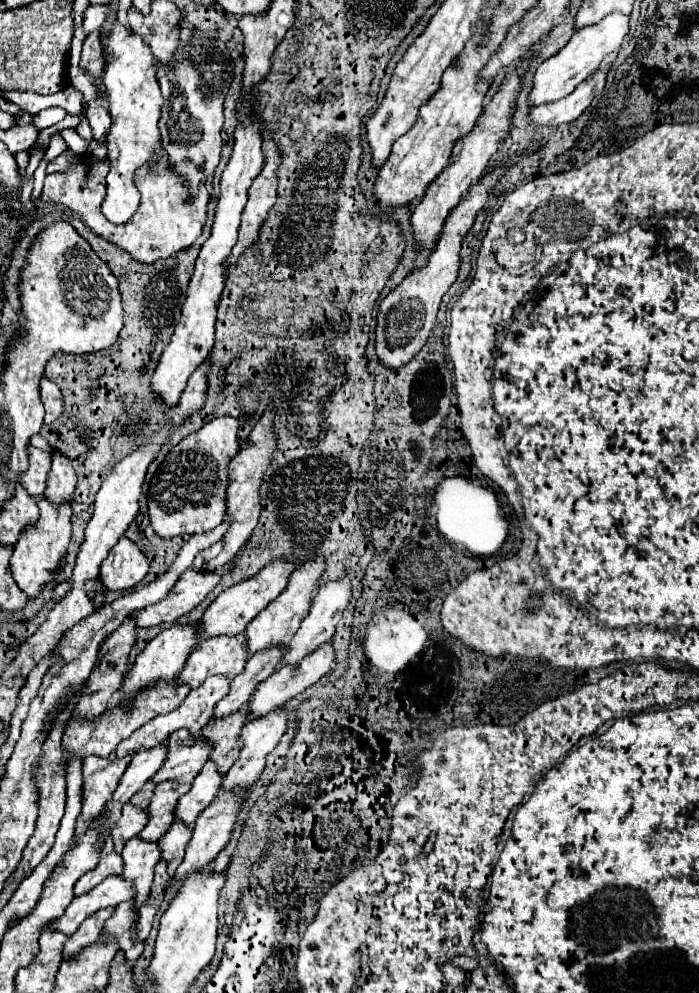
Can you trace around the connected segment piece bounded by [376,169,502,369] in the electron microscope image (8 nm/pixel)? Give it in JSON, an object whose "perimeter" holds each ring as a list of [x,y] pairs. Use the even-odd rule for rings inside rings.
{"perimeter":[[[496,169],[492,173],[486,173],[478,185],[470,187],[470,191],[462,197],[458,207],[450,213],[450,217],[444,223],[442,233],[438,235],[438,241],[434,245],[434,251],[428,259],[428,263],[414,273],[410,273],[394,291],[386,295],[386,299],[380,303],[378,309],[378,325],[376,325],[376,355],[378,361],[388,369],[400,369],[406,363],[414,359],[414,355],[424,347],[434,321],[436,313],[442,301],[442,295],[448,291],[448,287],[456,281],[458,267],[460,267],[460,243],[466,231],[472,227],[476,213],[482,209],[482,205],[488,199],[490,189],[494,187],[496,179],[502,177],[502,171]]]}

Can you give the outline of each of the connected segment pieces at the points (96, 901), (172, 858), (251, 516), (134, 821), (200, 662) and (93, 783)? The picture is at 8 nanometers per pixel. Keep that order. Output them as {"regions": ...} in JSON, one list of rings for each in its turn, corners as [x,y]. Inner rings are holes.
{"regions":[[[[108,877],[100,885],[96,885],[92,891],[80,897],[74,897],[74,901],[66,907],[64,915],[50,921],[42,931],[54,929],[64,935],[72,935],[78,929],[78,925],[90,915],[94,915],[96,911],[104,907],[116,907],[118,903],[130,901],[132,897],[134,897],[132,883],[128,883],[122,877]]],[[[176,821],[176,823],[172,823],[170,831],[166,831],[156,841],[158,847],[160,847],[160,851],[162,851],[162,859],[168,863],[168,875],[170,877],[176,873],[178,865],[184,859],[184,847],[186,847],[190,835],[192,835],[192,831],[184,823]]],[[[268,407],[266,413],[262,415],[262,419],[256,423],[256,427],[250,433],[250,441],[252,445],[248,449],[240,449],[240,453],[228,463],[228,499],[226,499],[226,517],[224,521],[228,523],[228,531],[222,537],[224,549],[222,553],[208,561],[208,571],[214,571],[216,567],[222,567],[224,563],[232,561],[238,551],[244,547],[244,543],[248,541],[252,529],[258,523],[260,517],[260,499],[258,499],[258,487],[262,483],[262,475],[266,471],[266,467],[270,465],[272,459],[272,451],[274,451],[274,439],[272,439],[272,417],[274,417],[274,409]]],[[[124,803],[122,807],[122,817],[116,823],[114,831],[112,831],[112,839],[114,839],[114,851],[120,853],[124,843],[132,837],[136,837],[148,823],[148,815],[144,809],[138,809],[130,803]]],[[[244,633],[236,637],[212,637],[190,653],[182,673],[178,675],[178,683],[196,689],[206,677],[212,675],[234,679],[244,669],[246,659],[248,653]]],[[[84,757],[82,759],[82,775],[84,775],[84,791],[82,791],[82,811],[80,819],[76,819],[76,831],[72,837],[72,847],[76,847],[76,839],[88,831],[90,823],[102,813],[104,803],[116,789],[122,773],[126,771],[130,757],[114,759],[114,757]]]]}

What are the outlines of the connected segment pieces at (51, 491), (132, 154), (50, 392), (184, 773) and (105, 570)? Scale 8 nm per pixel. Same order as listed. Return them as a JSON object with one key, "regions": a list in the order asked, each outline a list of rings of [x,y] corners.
{"regions":[[[[52,449],[52,467],[48,473],[48,483],[46,483],[44,495],[52,503],[72,501],[74,485],[76,485],[76,473],[74,473],[72,461],[68,459],[66,453]]],[[[118,19],[112,23],[112,31],[104,41],[104,75],[108,109],[112,115],[112,127],[106,135],[106,149],[110,159],[110,173],[106,177],[108,195],[102,203],[102,213],[112,223],[128,223],[140,203],[140,193],[134,187],[134,171],[152,157],[164,155],[160,147],[160,105],[162,93],[154,73],[154,55],[140,35],[128,31]]],[[[40,379],[40,397],[42,397],[42,403],[44,403],[44,409],[46,409],[46,417],[44,421],[46,423],[52,423],[54,419],[60,417],[62,413],[62,393],[58,389],[56,383],[52,383],[50,379]]],[[[178,729],[168,737],[166,761],[150,781],[154,785],[160,781],[192,783],[200,767],[204,767],[204,763],[208,761],[208,753],[210,745],[206,741],[192,737],[186,729]]],[[[122,537],[100,565],[100,581],[110,591],[136,587],[148,573],[148,559],[128,537]]]]}

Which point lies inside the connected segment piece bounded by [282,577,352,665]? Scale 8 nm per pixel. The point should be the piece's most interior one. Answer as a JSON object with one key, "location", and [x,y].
{"location":[318,626]}

